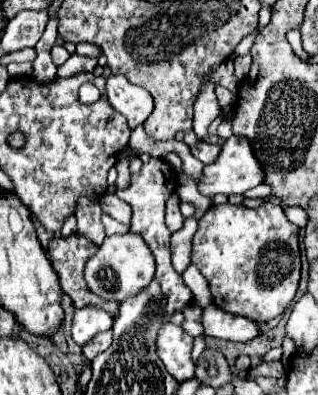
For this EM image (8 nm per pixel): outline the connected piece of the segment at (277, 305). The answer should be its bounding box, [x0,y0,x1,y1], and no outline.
[192,203,300,321]

